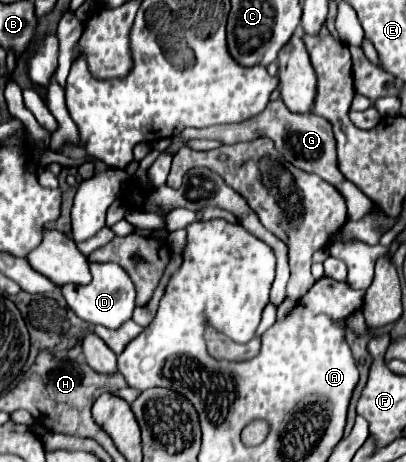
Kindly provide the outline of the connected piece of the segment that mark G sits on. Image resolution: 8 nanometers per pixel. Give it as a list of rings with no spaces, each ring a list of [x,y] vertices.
[[[270,100],[268,108],[264,112],[260,112],[260,116],[252,116],[252,120],[240,122],[240,124],[220,124],[220,126],[212,126],[212,128],[186,128],[182,134],[172,138],[172,144],[168,148],[170,154],[178,152],[178,148],[182,148],[182,140],[186,138],[208,138],[208,140],[218,140],[220,144],[236,144],[236,142],[248,142],[254,140],[258,136],[268,136],[274,140],[276,150],[296,168],[306,170],[306,172],[314,172],[320,178],[324,178],[326,182],[330,182],[338,192],[344,194],[346,204],[348,204],[348,219],[352,221],[359,220],[364,214],[372,208],[372,200],[368,200],[368,196],[364,196],[352,182],[348,182],[344,178],[344,174],[338,170],[338,162],[336,162],[336,140],[334,140],[334,132],[332,132],[332,124],[320,116],[308,114],[308,116],[300,116],[290,112],[282,100]]]

